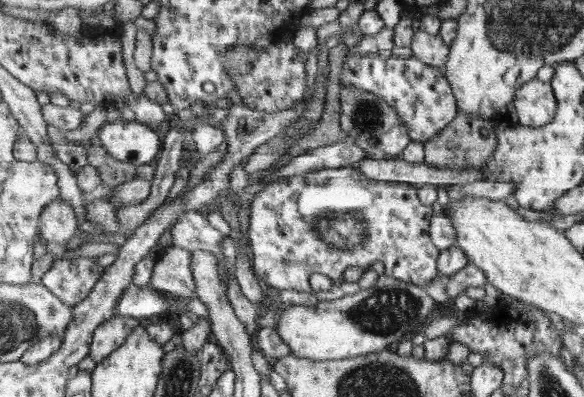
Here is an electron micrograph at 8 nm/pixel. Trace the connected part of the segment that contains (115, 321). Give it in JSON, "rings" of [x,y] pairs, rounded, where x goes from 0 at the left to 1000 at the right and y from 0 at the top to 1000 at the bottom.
{"rings":[[[195,796],[171,816],[163,831],[152,897],[164,912],[175,912],[190,887],[209,872],[219,844],[240,816],[238,804]]]}

